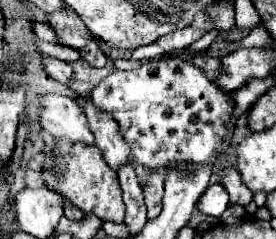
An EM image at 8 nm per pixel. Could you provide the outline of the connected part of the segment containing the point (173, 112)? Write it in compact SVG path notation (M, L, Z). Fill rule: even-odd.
M180 58L142 62L142 66L130 72L116 70L92 90L90 98L100 110L110 112L116 118L120 132L130 146L132 160L148 170L164 170L170 164L184 164L184 162L206 164L208 158L222 146L222 138L226 134L226 122L230 120L230 114L234 110L228 92L222 92L212 80L208 80L202 74L202 70Z

